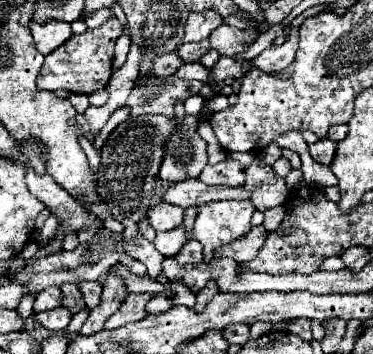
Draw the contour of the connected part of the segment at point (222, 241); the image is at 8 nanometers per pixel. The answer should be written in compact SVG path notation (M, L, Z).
M211 201L199 207L193 239L203 245L203 261L215 257L215 249L229 245L251 229L251 215L255 207L251 201Z

